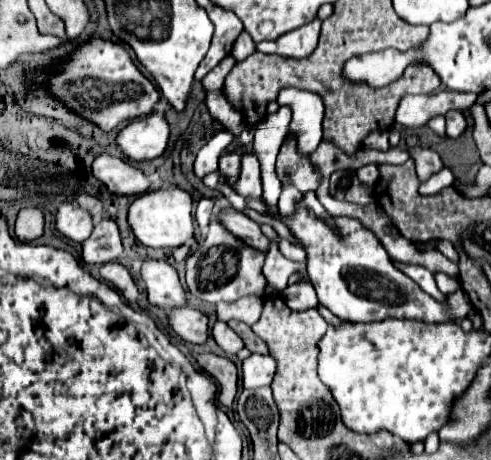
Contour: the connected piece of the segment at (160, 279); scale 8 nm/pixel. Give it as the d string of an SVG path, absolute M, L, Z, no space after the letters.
M145 260L139 278L145 282L151 304L167 308L185 304L185 290L179 282L179 276L165 260Z

